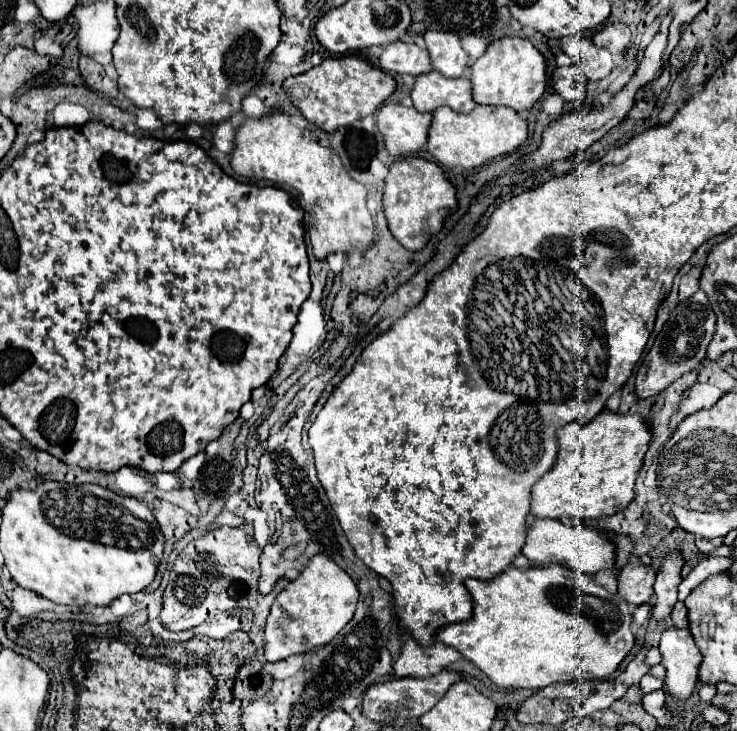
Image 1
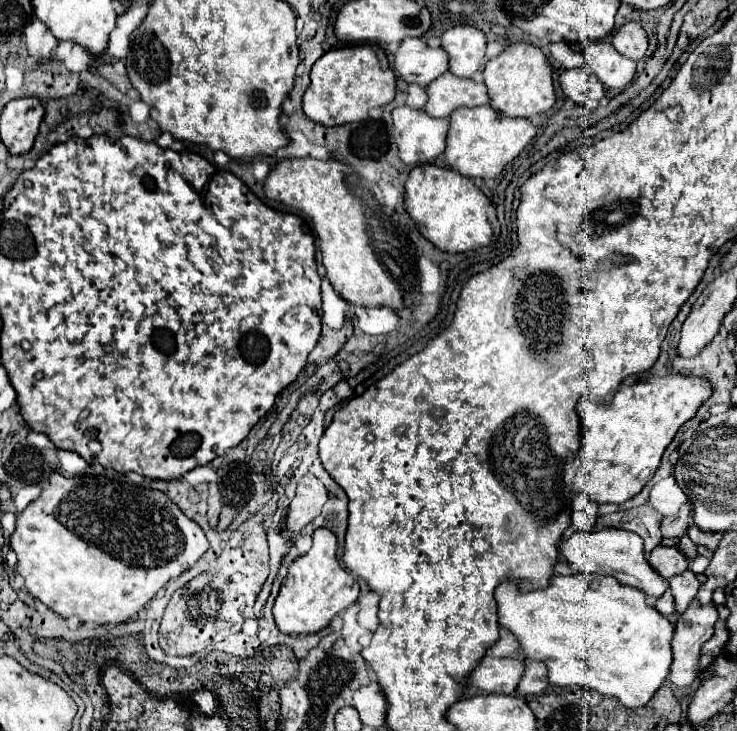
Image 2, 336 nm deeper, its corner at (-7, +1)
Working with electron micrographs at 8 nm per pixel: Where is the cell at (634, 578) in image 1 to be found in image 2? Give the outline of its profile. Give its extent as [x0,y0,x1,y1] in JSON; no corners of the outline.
[647,545,689,579]

